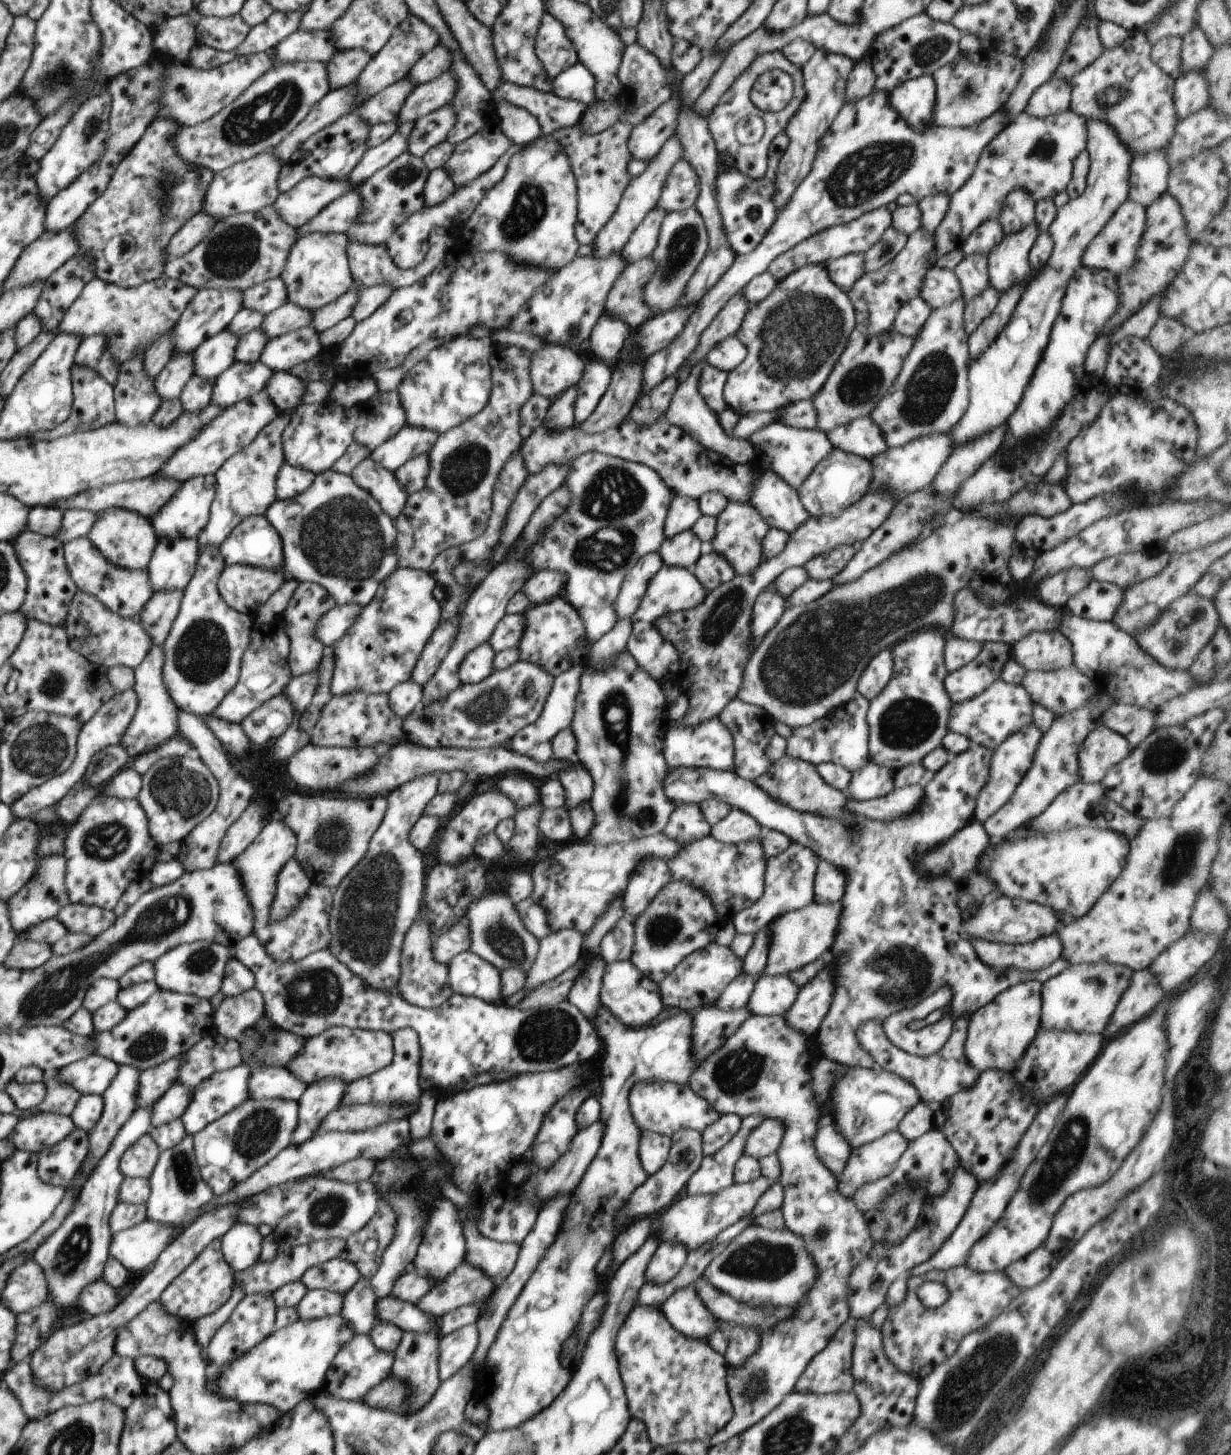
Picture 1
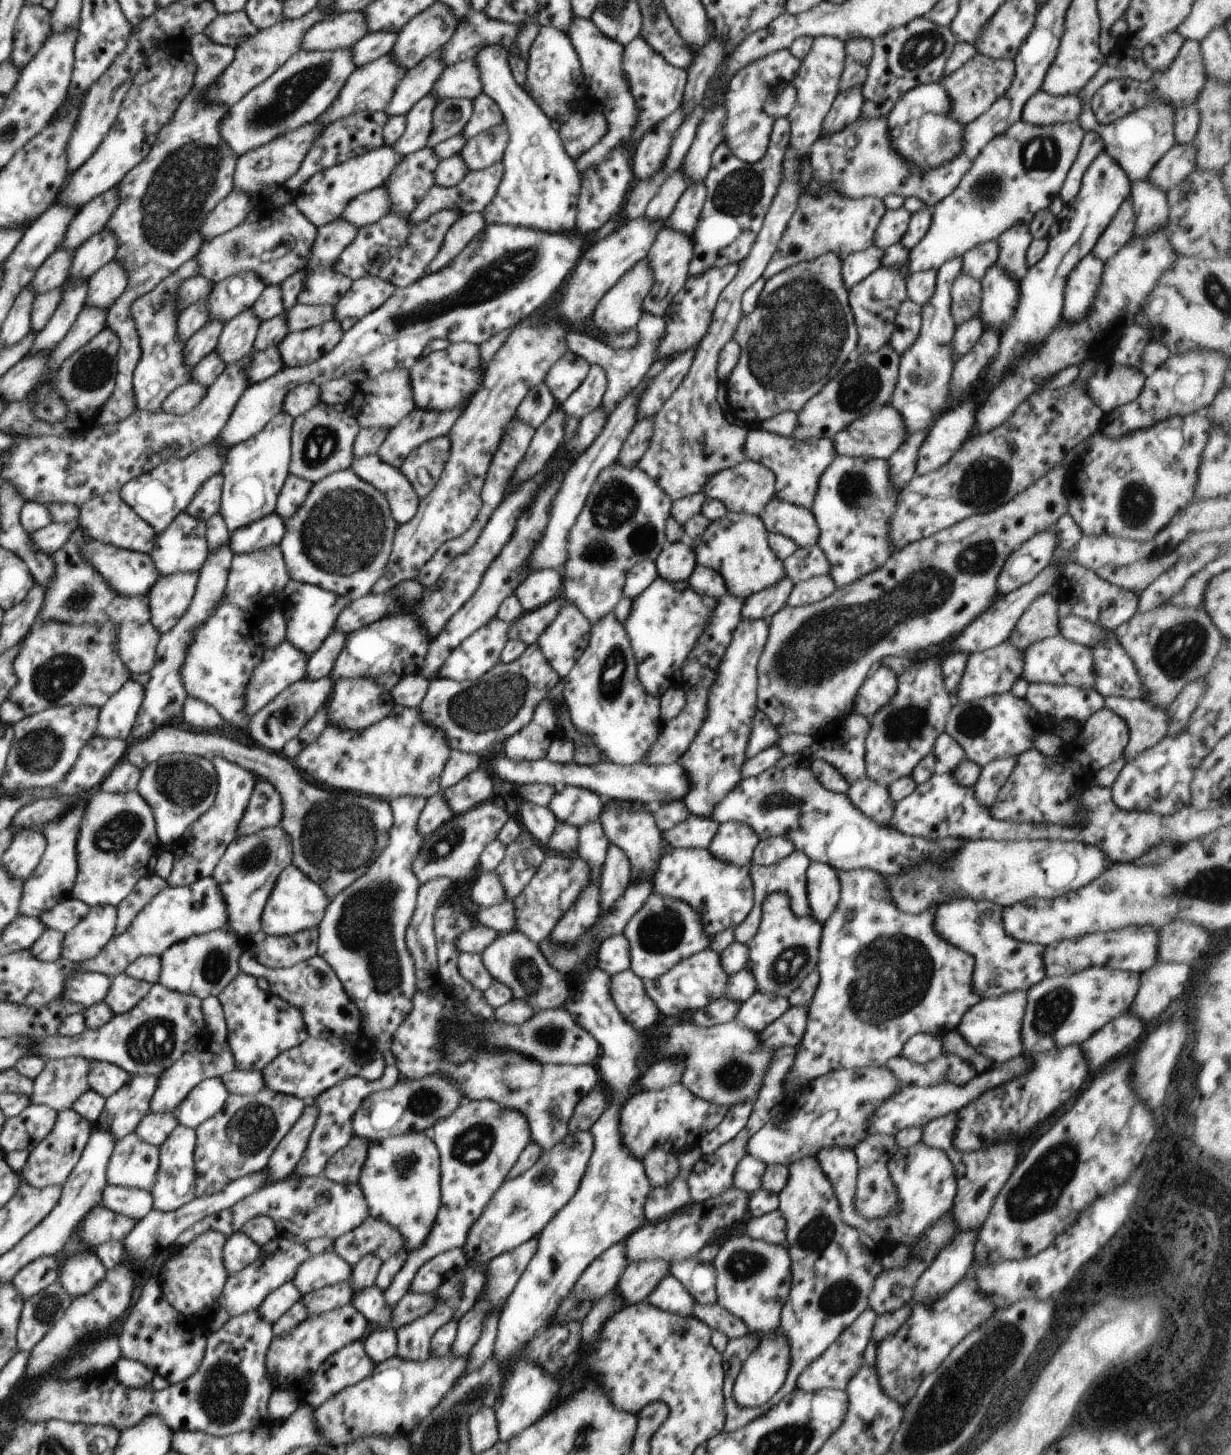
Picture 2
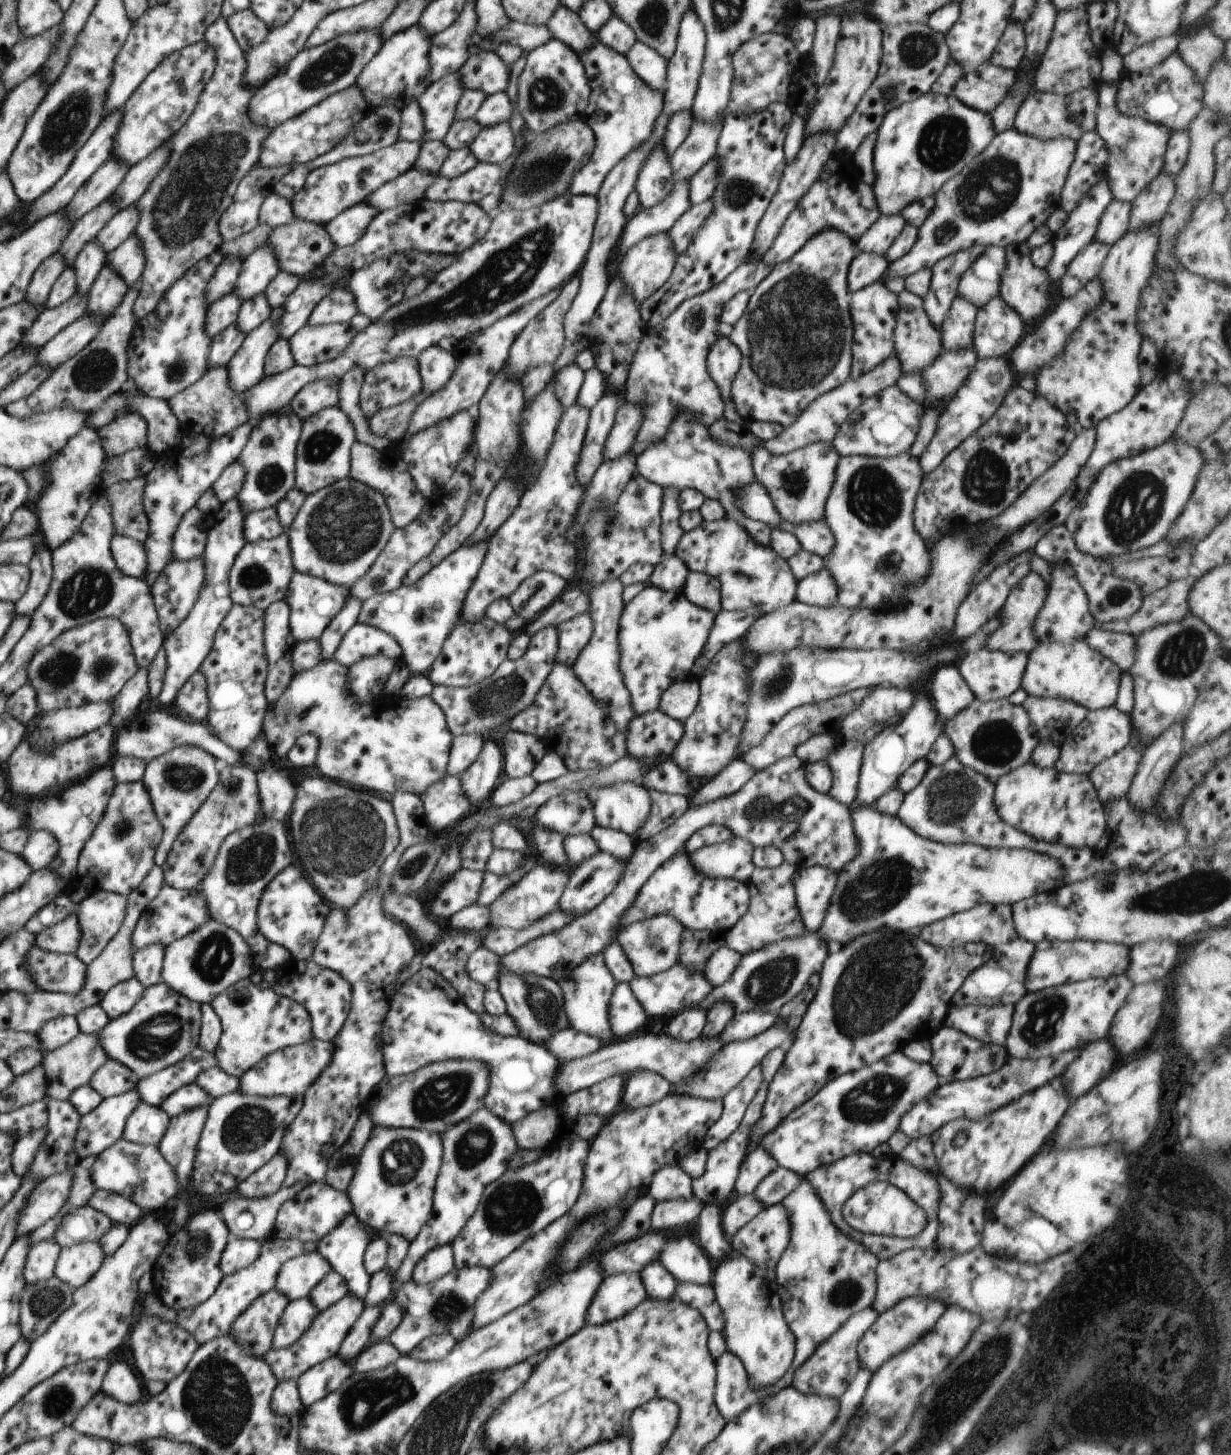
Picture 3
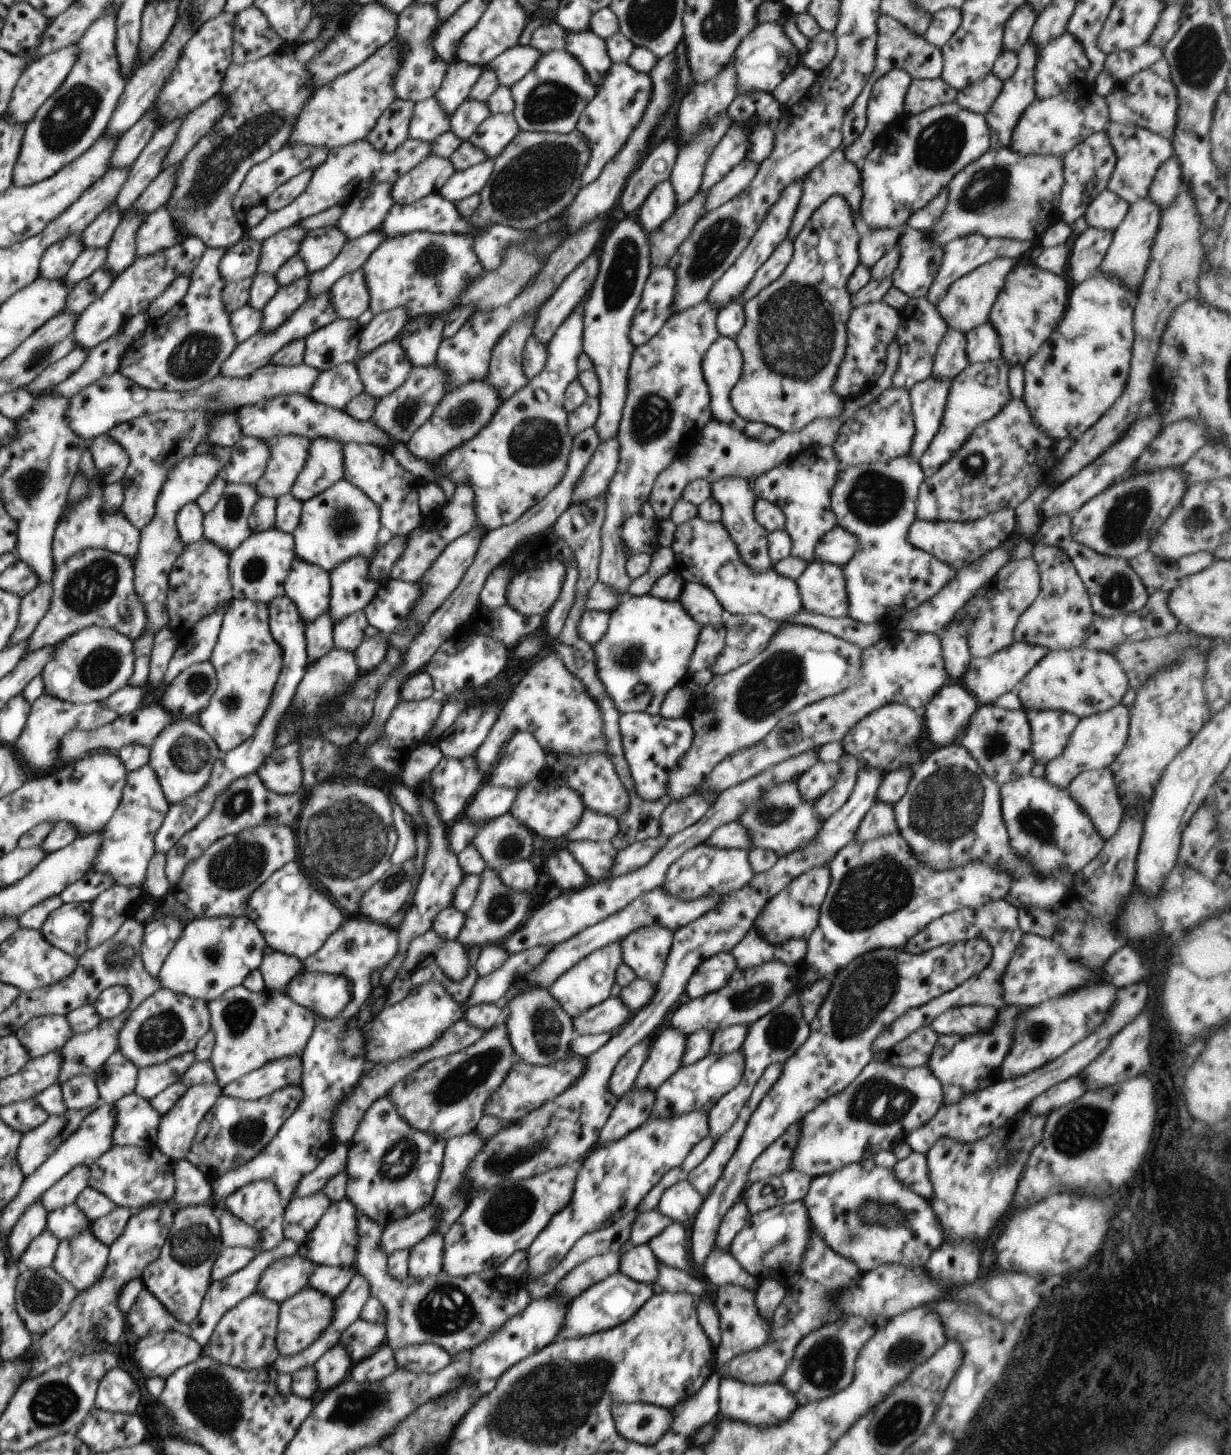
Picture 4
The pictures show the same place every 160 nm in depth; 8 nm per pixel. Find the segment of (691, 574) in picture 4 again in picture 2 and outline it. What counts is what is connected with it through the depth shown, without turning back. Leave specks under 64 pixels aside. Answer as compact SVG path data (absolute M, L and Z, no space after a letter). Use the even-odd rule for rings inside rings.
M727 511L723 518L712 521L700 538L689 544L694 548L697 564L716 570L724 578L727 592L748 599L760 590L778 584L786 575L783 561L770 549L768 536L759 516Z

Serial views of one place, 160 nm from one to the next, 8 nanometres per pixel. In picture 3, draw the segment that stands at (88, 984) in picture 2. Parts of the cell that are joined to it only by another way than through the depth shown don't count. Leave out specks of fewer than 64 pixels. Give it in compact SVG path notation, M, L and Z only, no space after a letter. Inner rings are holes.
M36 945L32 946L30 954L26 956L26 972L32 976L32 982L40 986L41 991L78 996L86 986L86 970L88 966L75 955L54 954Z

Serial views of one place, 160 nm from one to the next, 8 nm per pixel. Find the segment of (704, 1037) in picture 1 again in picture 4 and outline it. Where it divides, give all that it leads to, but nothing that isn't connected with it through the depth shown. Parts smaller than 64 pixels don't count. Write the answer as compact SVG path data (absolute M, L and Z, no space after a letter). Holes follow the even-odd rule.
M634 1088L619 1098L615 1109L610 1113L607 1123L600 1131L596 1146L615 1143L629 1132L636 1130L649 1119L649 1108L652 1106L654 1091L636 1091Z

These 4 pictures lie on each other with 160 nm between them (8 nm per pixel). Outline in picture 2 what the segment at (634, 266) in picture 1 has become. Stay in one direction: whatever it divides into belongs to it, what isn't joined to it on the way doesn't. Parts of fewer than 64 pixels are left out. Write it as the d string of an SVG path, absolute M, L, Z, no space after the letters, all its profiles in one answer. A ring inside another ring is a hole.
M670 228L658 232L658 236L656 236L656 240L654 240L654 244L648 250L646 256L648 266L652 268L654 284L652 284L652 290L648 292L648 296L642 302L642 312L652 314L652 316L664 316L669 302L672 301L672 298L682 289L689 278L688 270L692 256L694 256L692 254L692 240L686 234L678 234L676 230L670 230Z

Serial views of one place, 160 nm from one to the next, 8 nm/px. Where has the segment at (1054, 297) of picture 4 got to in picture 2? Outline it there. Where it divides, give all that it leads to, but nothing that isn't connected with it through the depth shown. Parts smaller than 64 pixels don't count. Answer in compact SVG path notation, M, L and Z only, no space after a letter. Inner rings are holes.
M1026 222L1010 226L1010 230L1002 232L997 239L1000 248L997 266L1002 266L1006 272L1010 272L1016 280L1020 281L1029 270L1026 264L1026 252L1032 240L1030 228Z

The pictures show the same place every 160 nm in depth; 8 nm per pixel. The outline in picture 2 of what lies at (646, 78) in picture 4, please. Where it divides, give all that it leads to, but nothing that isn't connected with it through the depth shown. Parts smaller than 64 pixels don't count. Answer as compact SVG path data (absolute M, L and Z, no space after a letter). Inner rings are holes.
M575 15L572 16L572 22L568 26L567 34L581 63L585 79L583 90L585 94L595 101L595 109L604 114L606 122L608 122L608 132L604 134L604 137L575 161L578 172L582 174L586 168L602 164L604 160L608 160L612 148L616 148L622 142L630 141L632 130L636 128L638 108L636 108L636 102L634 102L634 98L630 94L624 72L622 72L622 44L604 36L591 20Z

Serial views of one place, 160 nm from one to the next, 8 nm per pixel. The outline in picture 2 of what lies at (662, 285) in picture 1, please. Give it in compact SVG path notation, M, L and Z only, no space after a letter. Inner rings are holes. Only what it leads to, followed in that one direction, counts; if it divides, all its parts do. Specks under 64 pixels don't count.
M703 182L691 184L680 196L672 215L664 224L664 229L676 230L678 234L686 234L690 240L694 239L706 198L707 190Z

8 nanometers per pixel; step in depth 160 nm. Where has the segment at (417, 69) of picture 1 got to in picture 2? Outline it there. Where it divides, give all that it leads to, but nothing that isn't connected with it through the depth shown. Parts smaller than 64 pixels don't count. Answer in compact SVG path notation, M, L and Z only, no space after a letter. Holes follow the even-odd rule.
M470 7L470 18L462 18L450 41L440 48L440 60L446 66L473 60L482 46L488 44L498 44L508 49L514 44L519 31L520 28L514 23L492 20L484 12Z

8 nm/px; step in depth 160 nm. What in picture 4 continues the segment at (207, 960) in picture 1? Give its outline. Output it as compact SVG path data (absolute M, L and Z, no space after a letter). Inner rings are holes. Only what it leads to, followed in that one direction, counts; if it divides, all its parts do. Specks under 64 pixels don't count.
M246 915L241 917L196 917L183 928L174 948L163 962L156 980L162 989L208 1002L221 997L228 989L242 985L250 972L259 968L266 950L267 944L262 933Z

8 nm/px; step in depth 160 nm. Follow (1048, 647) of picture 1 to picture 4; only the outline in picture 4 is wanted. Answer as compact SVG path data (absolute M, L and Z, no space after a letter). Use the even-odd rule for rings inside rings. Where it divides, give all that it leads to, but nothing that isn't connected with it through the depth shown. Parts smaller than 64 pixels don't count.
M1076 647L1050 651L1013 688L1026 711L1064 711L1079 719L1098 714L1121 703L1130 688L1120 661L1110 653Z

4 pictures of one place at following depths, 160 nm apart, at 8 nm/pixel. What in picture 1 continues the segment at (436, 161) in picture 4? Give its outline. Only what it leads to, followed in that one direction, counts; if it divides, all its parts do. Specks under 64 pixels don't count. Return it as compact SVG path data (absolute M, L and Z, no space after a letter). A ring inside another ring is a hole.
M358 190L343 194L321 210L309 223L301 226L297 240L306 233L346 233L363 213L364 205Z

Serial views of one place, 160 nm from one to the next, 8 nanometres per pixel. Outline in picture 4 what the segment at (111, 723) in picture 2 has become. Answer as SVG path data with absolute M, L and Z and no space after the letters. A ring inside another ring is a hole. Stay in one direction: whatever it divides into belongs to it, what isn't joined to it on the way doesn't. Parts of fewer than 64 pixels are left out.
M212 445L210 452L200 454L200 456L186 456L182 458L177 466L174 466L166 482L162 484L160 494L156 500L155 514L150 523L140 531L141 540L138 554L133 561L134 570L134 590L138 594L138 600L142 602L146 616L148 616L148 630L142 638L138 638L138 642L134 644L135 664L134 672L130 676L128 686L138 686L138 688L147 689L149 678L149 665L151 658L154 636L166 627L168 624L168 610L166 610L166 594L168 594L168 576L174 567L176 558L185 550L176 526L176 518L178 512L190 504L197 502L202 492L206 492L206 488L210 486L210 482L216 478L216 474L224 471L226 462L230 459L232 448L224 448L222 446Z

